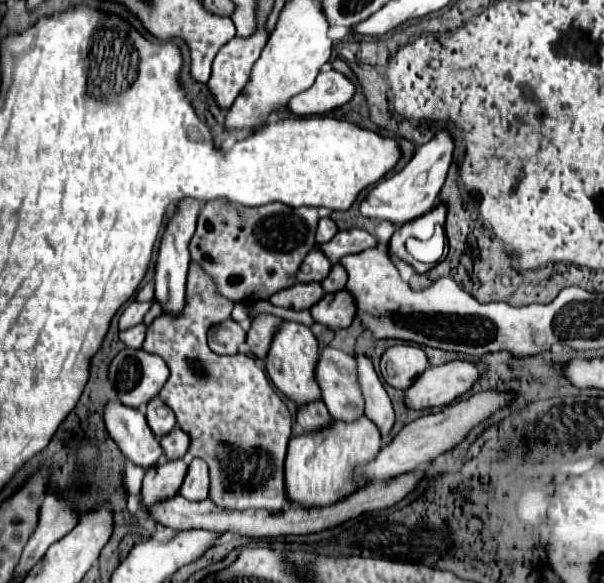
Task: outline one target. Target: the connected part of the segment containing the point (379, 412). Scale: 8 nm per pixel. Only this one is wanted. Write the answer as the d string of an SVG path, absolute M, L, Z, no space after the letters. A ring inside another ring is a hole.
M355 356L355 358L359 364L359 384L361 384L361 390L365 396L365 416L379 428L383 438L389 438L389 432L395 424L391 400L381 384L381 380L375 374L371 360L365 356Z

